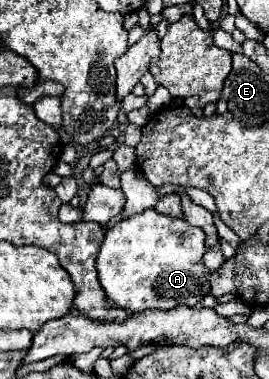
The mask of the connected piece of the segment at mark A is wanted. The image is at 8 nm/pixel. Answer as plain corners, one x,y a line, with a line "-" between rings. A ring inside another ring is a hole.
146,209
130,219
118,221
106,231
96,259
98,281
106,293
106,303
110,307
120,307
128,313
140,313
144,309
174,309
178,305
194,307
202,297
210,293
210,285
206,279
208,269
202,263
204,253
206,247
202,229
192,227
184,219
166,217
160,215
156,209

